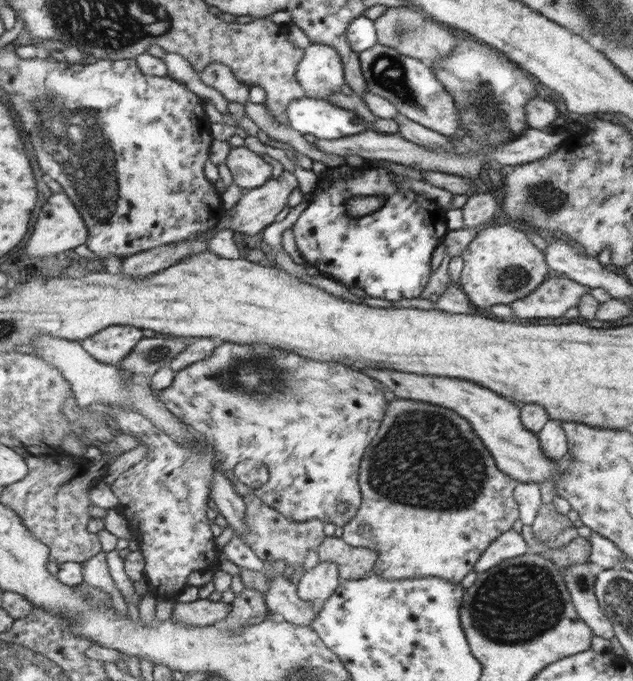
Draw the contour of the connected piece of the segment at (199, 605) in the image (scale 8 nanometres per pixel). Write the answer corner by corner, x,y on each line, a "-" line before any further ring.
197,599
195,602
179,602
174,604
172,617
175,621
187,626
209,626
222,624
233,612
234,604
225,602
211,602
211,600

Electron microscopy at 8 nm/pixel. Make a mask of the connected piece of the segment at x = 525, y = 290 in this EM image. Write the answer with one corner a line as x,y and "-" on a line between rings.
501,221
477,232
460,255
463,269
458,279
459,288
477,312
487,313
493,304
508,305
527,296
546,279
549,270
544,253
531,244
525,234
507,224
503,226

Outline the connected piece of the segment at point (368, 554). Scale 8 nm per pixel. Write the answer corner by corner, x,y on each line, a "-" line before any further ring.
327,537
326,541
319,546
318,553
320,562
334,562
338,566
338,578
340,580
355,580
367,576
373,569
378,553
369,548
351,547
343,542
341,538

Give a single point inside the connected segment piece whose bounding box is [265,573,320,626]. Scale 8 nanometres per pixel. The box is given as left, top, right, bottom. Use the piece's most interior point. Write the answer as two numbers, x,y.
283,601

